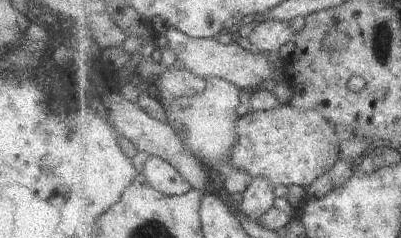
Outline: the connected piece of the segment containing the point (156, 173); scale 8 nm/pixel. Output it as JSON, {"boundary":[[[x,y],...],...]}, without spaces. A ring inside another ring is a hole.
{"boundary":[[[150,156],[142,173],[157,191],[168,196],[183,195],[193,189],[179,170],[160,157]]]}

